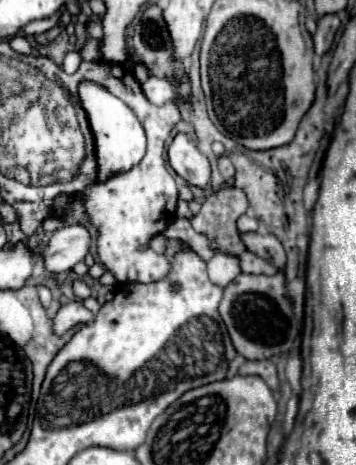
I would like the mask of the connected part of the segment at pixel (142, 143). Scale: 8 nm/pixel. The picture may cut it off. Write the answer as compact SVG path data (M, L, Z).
M80 82L78 86L78 96L80 96L80 106L86 112L92 136L94 136L94 146L96 146L96 166L98 182L106 182L108 178L132 170L146 154L146 136L144 128L140 126L136 114L120 100L116 98L110 90L96 82Z

